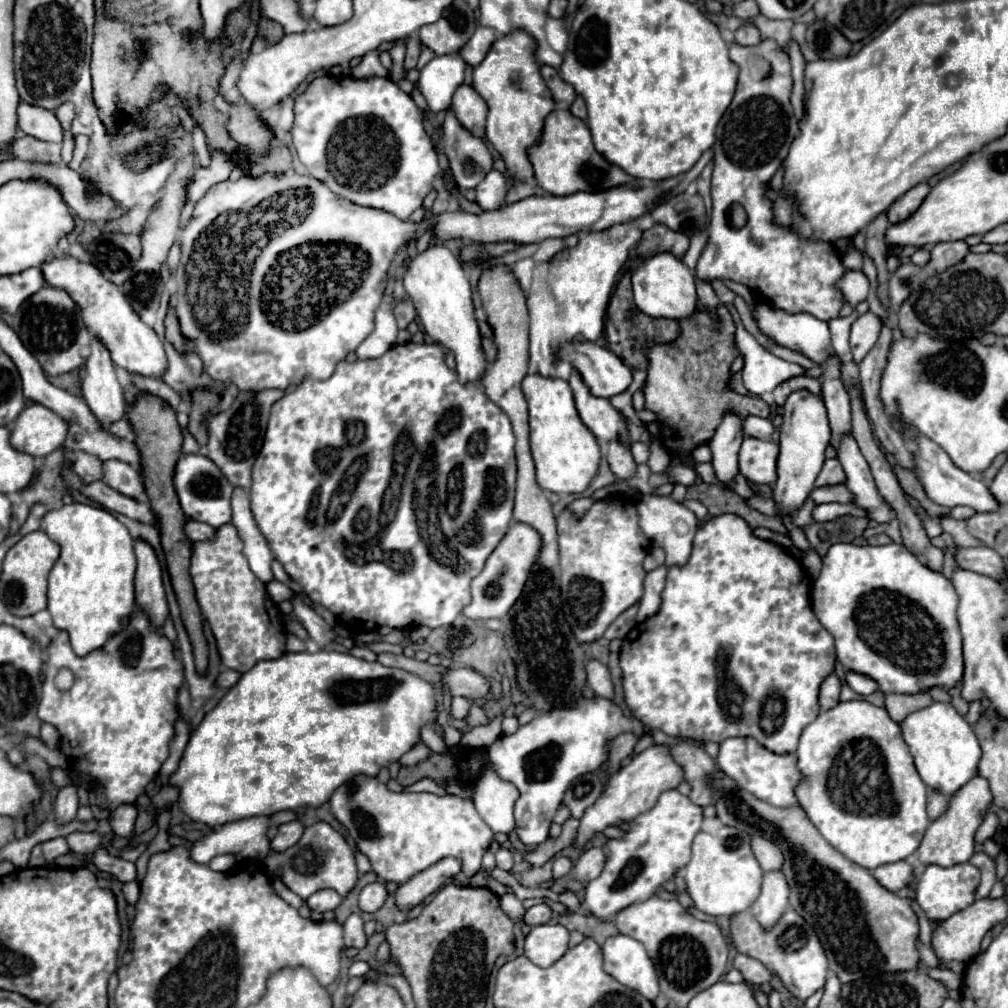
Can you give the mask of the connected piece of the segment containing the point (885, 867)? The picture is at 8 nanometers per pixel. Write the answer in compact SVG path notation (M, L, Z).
M904 860L894 864L882 864L876 870L872 870L872 876L890 892L898 892L900 888L906 888L912 882L912 866Z

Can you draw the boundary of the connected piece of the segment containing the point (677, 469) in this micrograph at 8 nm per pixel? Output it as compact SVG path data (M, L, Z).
M676 464L676 466L668 466L668 470L666 470L668 474L672 474L672 478L678 482L678 484L684 484L684 486L692 486L694 484L694 480L696 480L696 472L690 468L690 466L686 466L686 464Z

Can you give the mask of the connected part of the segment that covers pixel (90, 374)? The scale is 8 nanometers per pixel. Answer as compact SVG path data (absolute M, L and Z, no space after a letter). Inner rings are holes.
M94 340L92 354L86 362L86 374L82 376L82 396L96 416L96 422L104 430L110 430L110 424L126 416L126 402L116 378L114 362L98 340Z

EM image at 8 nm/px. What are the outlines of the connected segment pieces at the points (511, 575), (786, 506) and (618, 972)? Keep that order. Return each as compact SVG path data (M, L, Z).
M512 524L508 534L496 546L492 556L486 560L484 570L472 580L472 602L462 610L462 614L470 620L488 620L488 618L504 618L512 604L518 600L524 582L530 574L530 566L536 560L540 550L540 536L528 524Z
M800 390L792 392L784 404L784 422L780 426L778 480L772 492L780 516L790 516L802 508L808 494L814 490L814 480L824 464L824 450L830 442L830 426L822 398Z
M618 934L602 944L602 952L604 970L620 984L640 992L648 1000L654 1000L660 994L654 964L638 940Z

